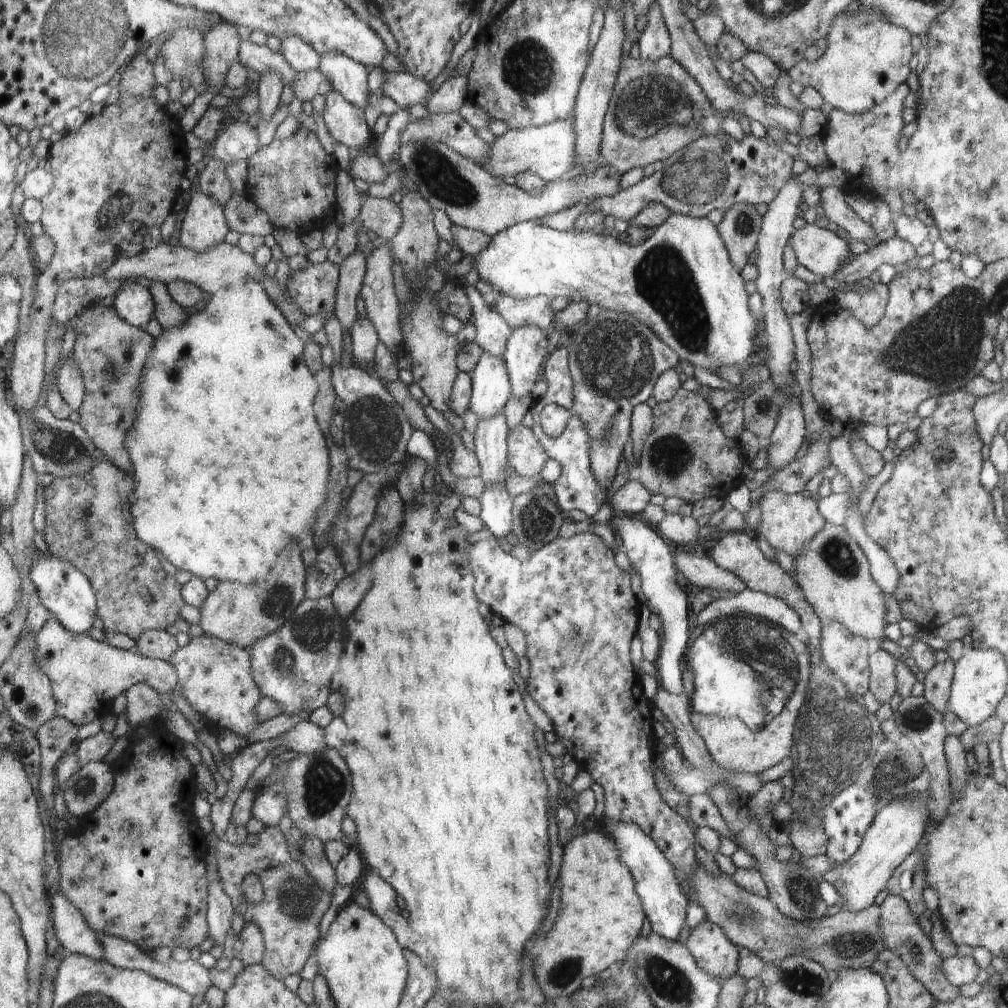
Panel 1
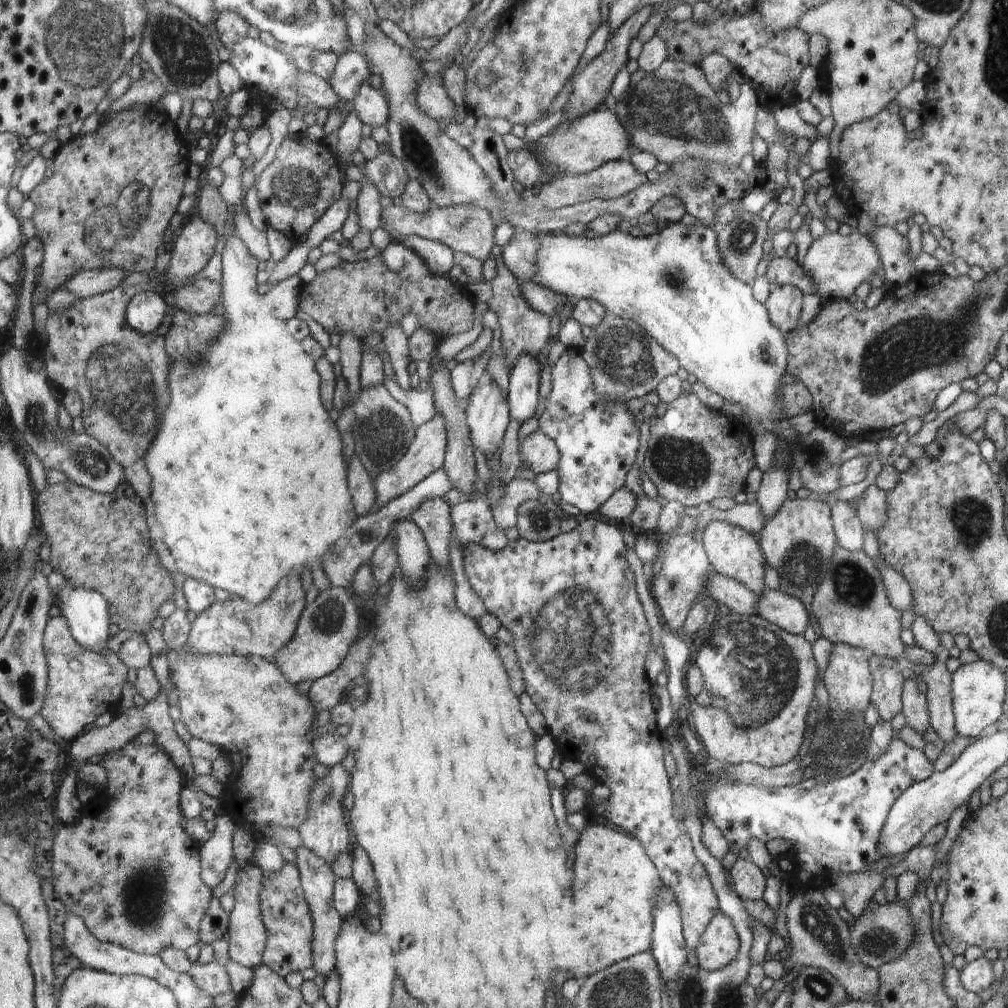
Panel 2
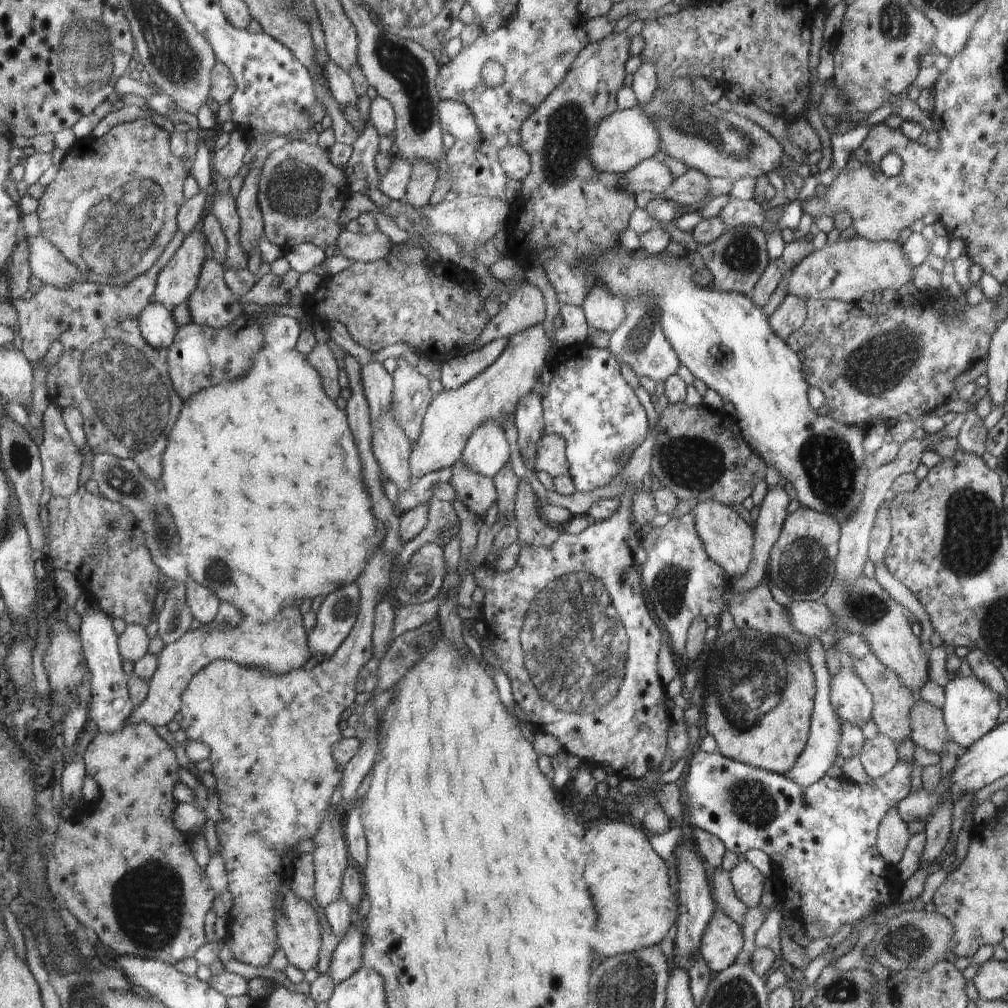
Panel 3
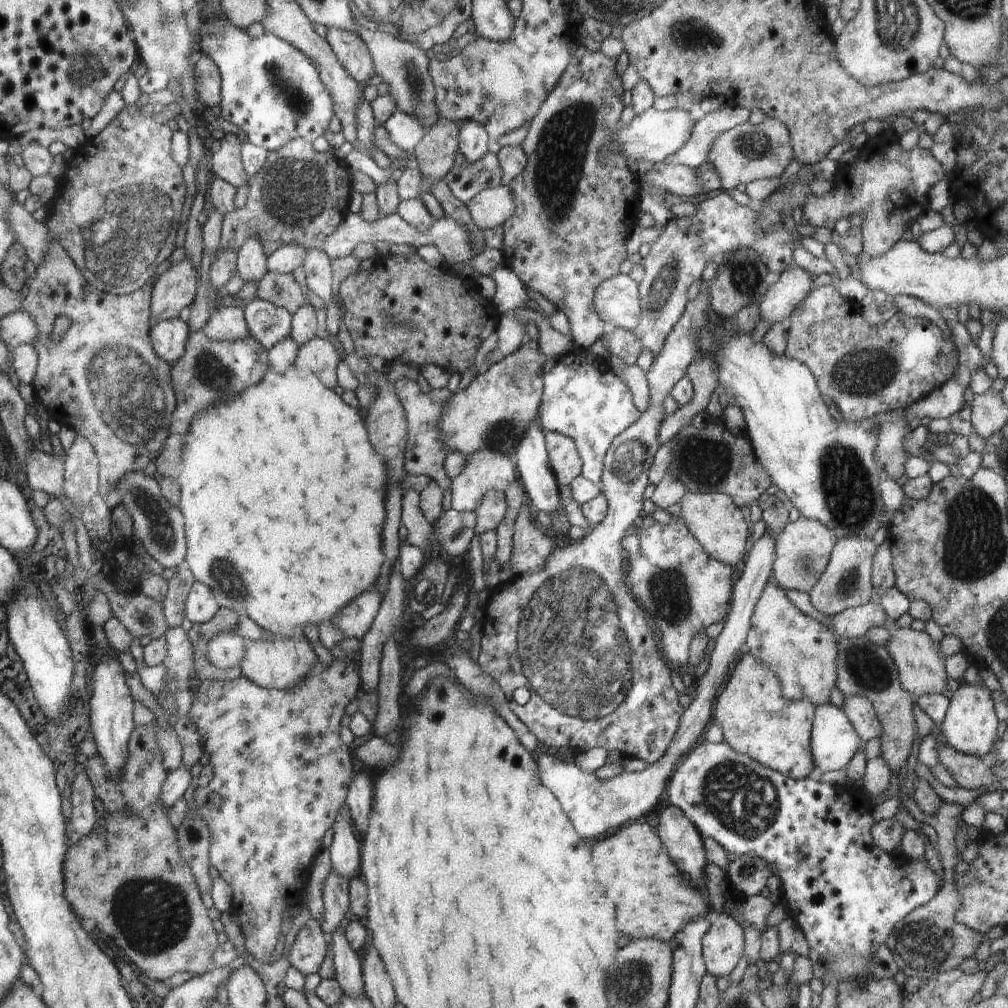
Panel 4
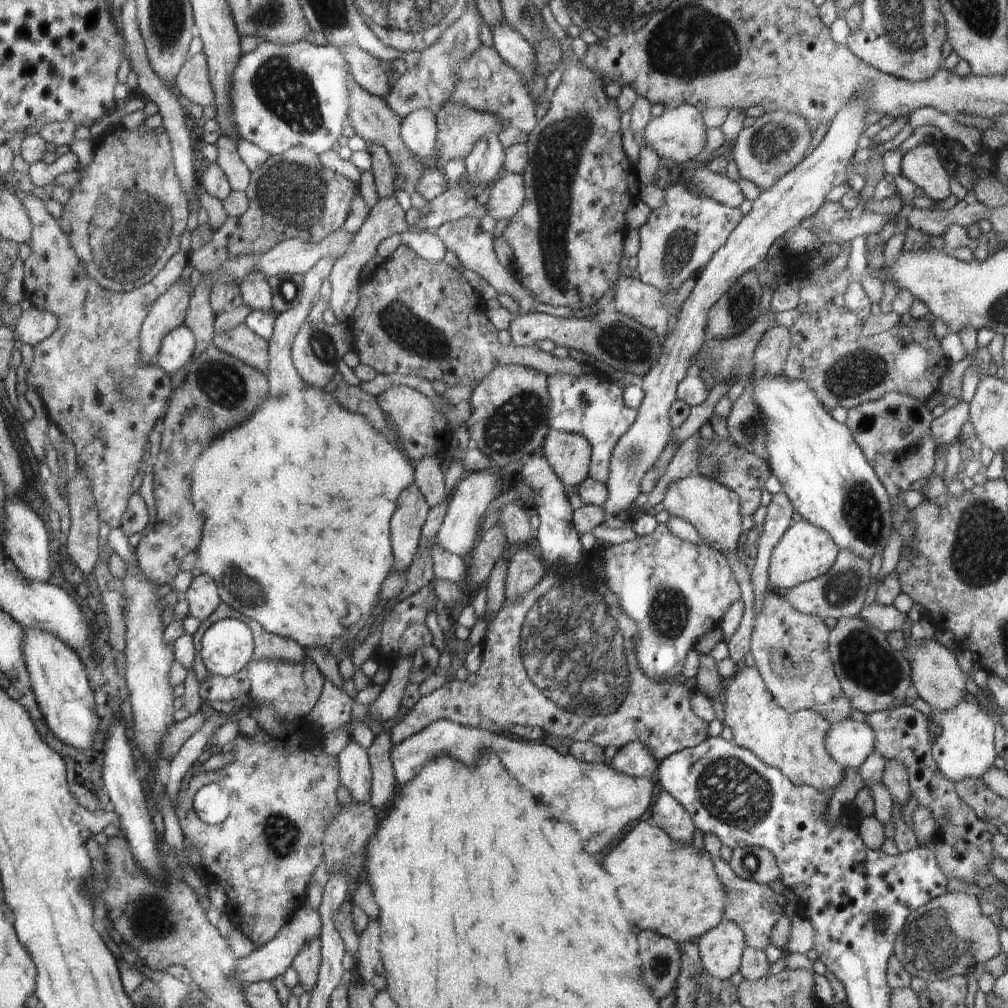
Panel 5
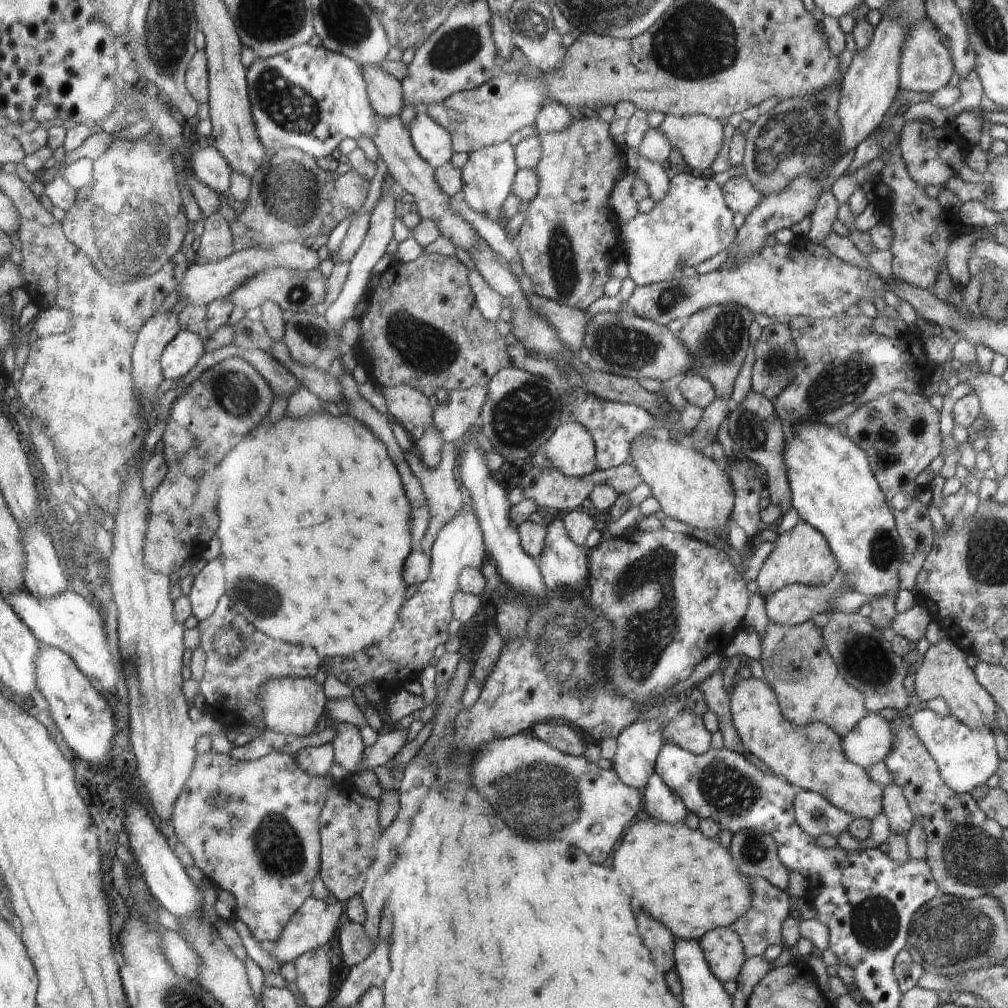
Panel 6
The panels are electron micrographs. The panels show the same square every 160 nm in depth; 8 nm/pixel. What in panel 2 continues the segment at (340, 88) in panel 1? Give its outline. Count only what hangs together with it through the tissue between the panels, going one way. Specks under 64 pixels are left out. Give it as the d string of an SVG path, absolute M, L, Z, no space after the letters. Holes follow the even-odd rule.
M367 81L358 86L352 103L362 125L378 128L388 122L389 104L384 94L375 90Z

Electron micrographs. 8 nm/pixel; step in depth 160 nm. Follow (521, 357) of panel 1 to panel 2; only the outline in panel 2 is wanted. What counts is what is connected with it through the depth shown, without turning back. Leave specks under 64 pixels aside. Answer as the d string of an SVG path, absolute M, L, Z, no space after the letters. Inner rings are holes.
M526 356L510 370L508 386L509 415L518 424L528 422L538 405L538 374L540 360Z

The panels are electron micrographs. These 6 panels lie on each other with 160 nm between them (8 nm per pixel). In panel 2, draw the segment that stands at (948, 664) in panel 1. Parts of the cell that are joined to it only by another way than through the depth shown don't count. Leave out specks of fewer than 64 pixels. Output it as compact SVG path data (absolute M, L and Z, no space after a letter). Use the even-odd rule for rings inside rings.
M934 662L919 668L920 680L927 686L928 710L930 725L938 736L950 744L957 735L953 714L951 681L952 675L944 663Z

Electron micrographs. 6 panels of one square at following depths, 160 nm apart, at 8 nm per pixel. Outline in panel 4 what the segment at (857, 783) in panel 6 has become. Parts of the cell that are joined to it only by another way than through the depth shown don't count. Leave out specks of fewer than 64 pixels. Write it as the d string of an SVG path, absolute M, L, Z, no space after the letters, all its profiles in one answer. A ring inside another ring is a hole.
M748 653L734 666L725 681L726 688L715 700L718 703L714 723L720 726L724 741L741 754L748 754L763 766L802 780L817 768L813 756L813 726L817 708L810 700L790 702L781 692L774 671L756 662Z

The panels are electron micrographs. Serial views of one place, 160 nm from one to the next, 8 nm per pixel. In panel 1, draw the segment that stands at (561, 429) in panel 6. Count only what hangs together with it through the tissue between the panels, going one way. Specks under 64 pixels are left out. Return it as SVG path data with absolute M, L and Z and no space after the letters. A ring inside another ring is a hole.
M520 423L507 436L507 464L518 475L536 477L549 459L545 447L530 427Z

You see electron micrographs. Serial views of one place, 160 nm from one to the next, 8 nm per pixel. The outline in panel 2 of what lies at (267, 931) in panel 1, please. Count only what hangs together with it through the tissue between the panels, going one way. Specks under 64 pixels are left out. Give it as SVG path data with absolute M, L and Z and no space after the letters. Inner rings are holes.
M284 861L280 872L266 872L261 890L261 912L268 928L269 942L264 954L265 966L286 977L313 967L313 916L301 884L300 868Z

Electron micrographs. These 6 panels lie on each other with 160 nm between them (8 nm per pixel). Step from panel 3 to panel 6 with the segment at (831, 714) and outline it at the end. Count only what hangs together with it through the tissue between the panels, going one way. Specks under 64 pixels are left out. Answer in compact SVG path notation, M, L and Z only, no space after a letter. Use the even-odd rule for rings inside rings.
M868 712L853 732L842 740L846 758L868 769L889 756L895 745L895 731L880 712Z

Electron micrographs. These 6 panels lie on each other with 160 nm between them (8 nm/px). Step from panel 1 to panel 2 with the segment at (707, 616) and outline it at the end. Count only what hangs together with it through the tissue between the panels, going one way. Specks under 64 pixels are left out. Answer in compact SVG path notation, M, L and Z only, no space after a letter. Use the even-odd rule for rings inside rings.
M768 590L756 609L756 615L794 635L804 634L809 625L809 614L800 600L778 590Z

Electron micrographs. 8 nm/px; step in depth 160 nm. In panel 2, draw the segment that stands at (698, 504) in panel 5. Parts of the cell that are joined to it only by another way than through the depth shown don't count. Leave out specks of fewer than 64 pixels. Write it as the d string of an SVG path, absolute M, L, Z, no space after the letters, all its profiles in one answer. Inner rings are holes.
M712 520L708 522L704 531L704 548L708 553L709 562L713 571L732 578L738 583L744 583L752 591L764 594L768 589L764 586L764 570L766 570L766 560L762 552L758 550L758 544L754 536L744 527L735 526L726 520Z

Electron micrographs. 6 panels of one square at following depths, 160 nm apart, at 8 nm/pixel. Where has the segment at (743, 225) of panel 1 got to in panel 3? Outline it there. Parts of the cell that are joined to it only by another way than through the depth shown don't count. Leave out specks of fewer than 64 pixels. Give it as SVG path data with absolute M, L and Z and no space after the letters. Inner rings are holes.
M658 224L670 235L673 242L682 244L689 253L698 252L704 259L704 265L710 269L714 276L713 289L718 292L732 292L734 294L750 296L757 287L758 282L765 273L768 265L768 252L766 252L766 238L764 230L756 230L754 226L738 226L727 230L716 240L708 245L698 244L691 232L680 231L674 224Z

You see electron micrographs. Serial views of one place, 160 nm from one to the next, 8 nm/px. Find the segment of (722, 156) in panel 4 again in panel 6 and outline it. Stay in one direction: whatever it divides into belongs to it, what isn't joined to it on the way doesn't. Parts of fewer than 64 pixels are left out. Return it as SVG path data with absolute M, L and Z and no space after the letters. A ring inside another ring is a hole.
M808 96L782 100L773 111L760 115L746 133L744 177L763 196L784 193L798 177L820 176L830 171L838 156L843 156L841 138L838 112L829 109L826 102Z

